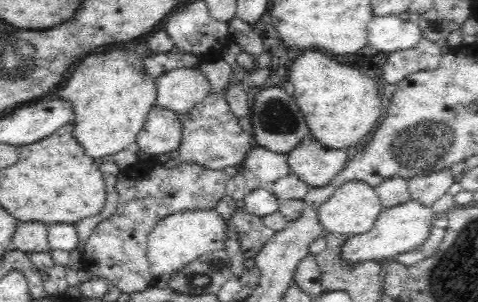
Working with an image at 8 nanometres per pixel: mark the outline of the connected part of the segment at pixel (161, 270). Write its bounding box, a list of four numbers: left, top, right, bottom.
[147,208,227,286]

